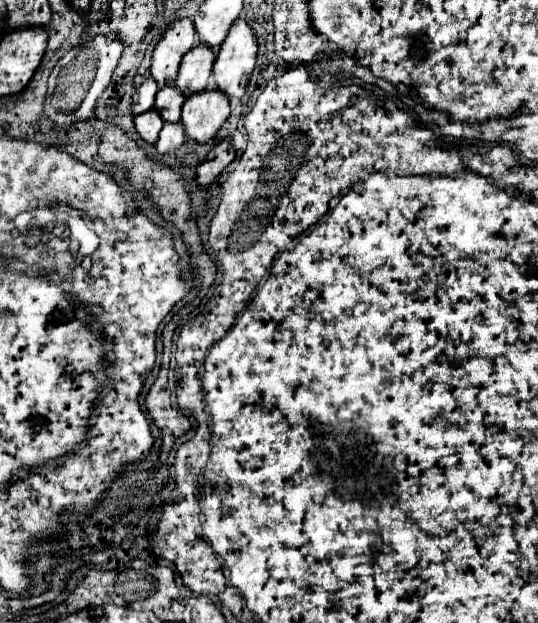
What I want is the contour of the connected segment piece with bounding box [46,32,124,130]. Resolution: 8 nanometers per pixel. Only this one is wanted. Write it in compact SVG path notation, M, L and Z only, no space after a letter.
M116 32L96 38L84 38L76 48L64 54L64 58L54 66L50 80L48 80L48 94L46 94L46 114L50 120L56 122L56 128L64 130L72 126L76 120L86 120L94 114L94 104L100 92L110 84L112 72L120 60L124 44Z

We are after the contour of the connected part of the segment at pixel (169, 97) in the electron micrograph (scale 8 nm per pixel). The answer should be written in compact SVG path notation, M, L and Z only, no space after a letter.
M164 86L156 94L156 104L154 106L160 110L164 122L178 122L182 104L184 104L184 94L176 86Z

